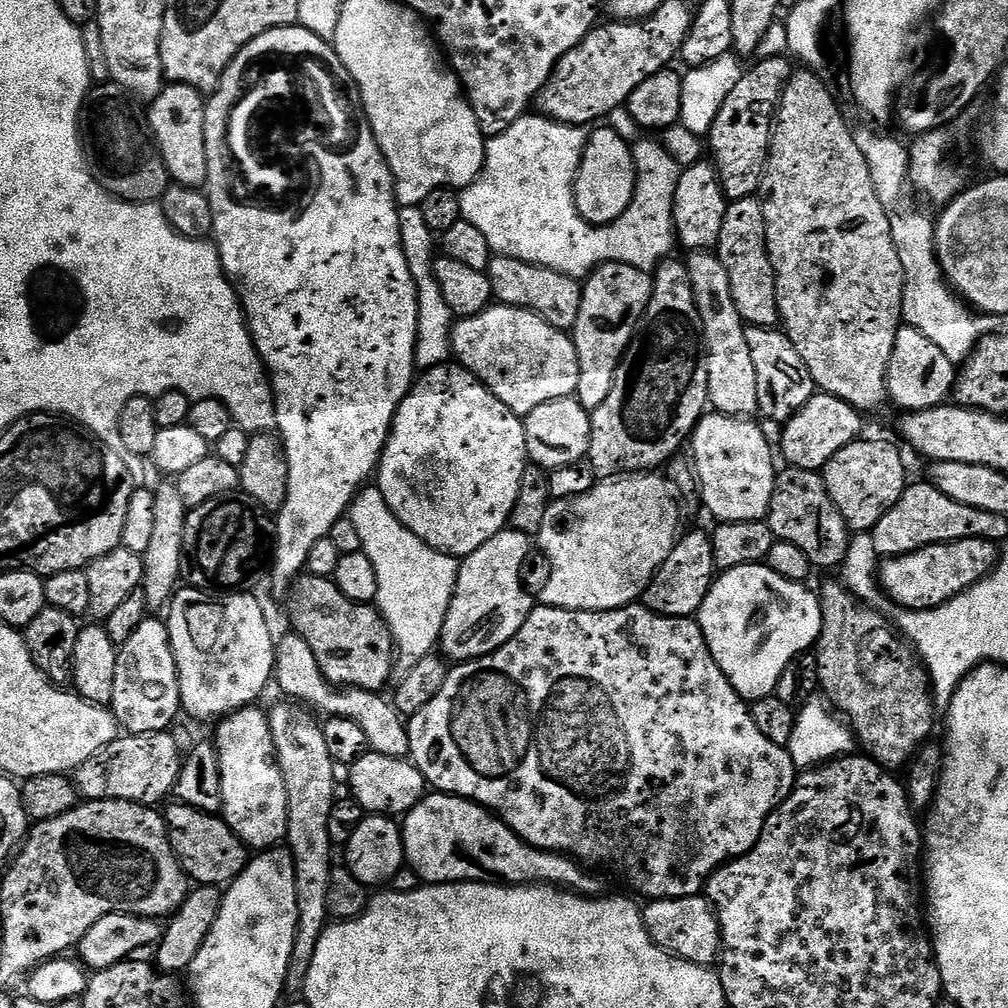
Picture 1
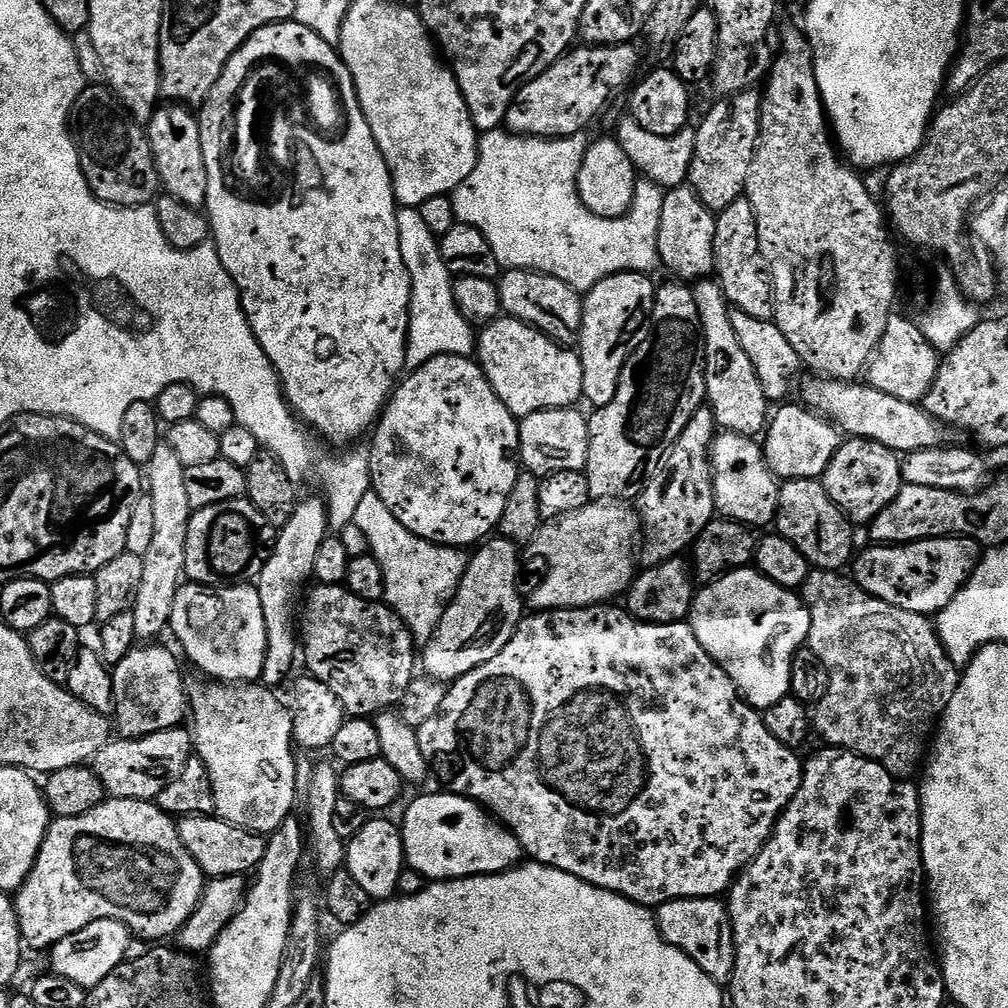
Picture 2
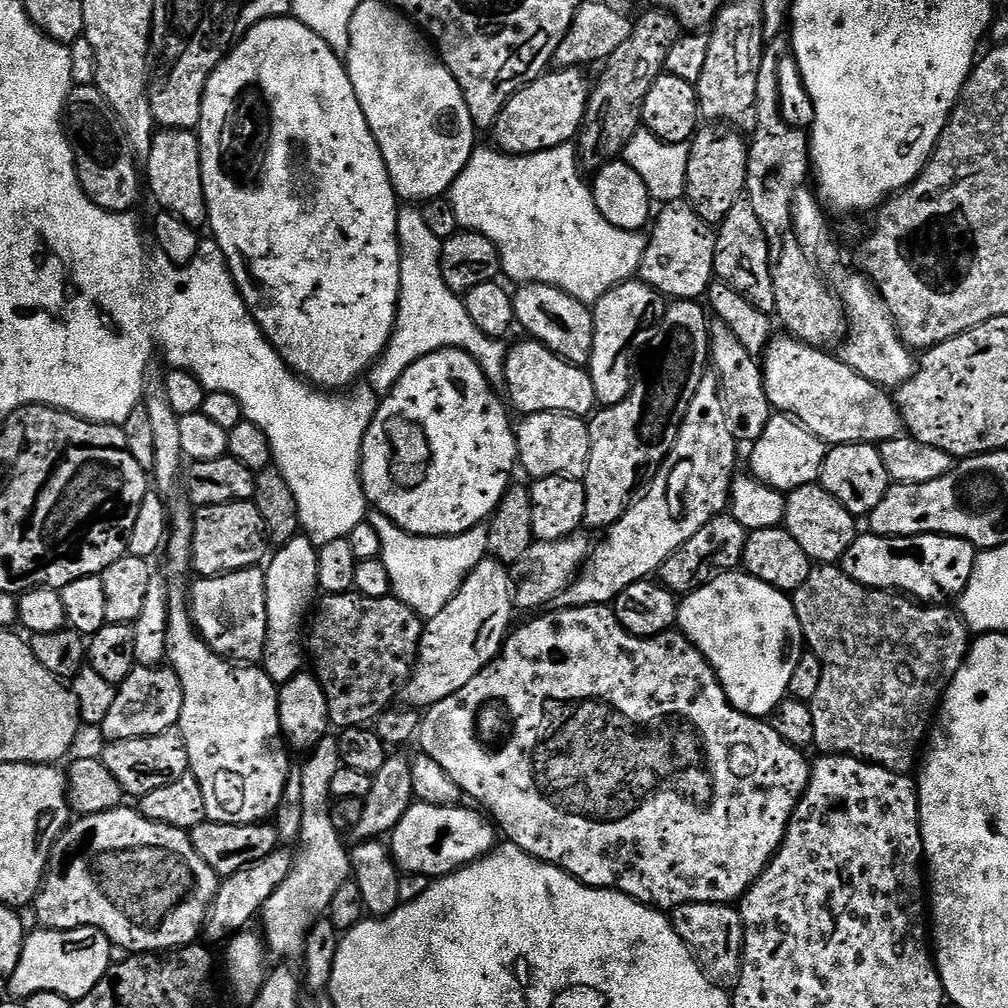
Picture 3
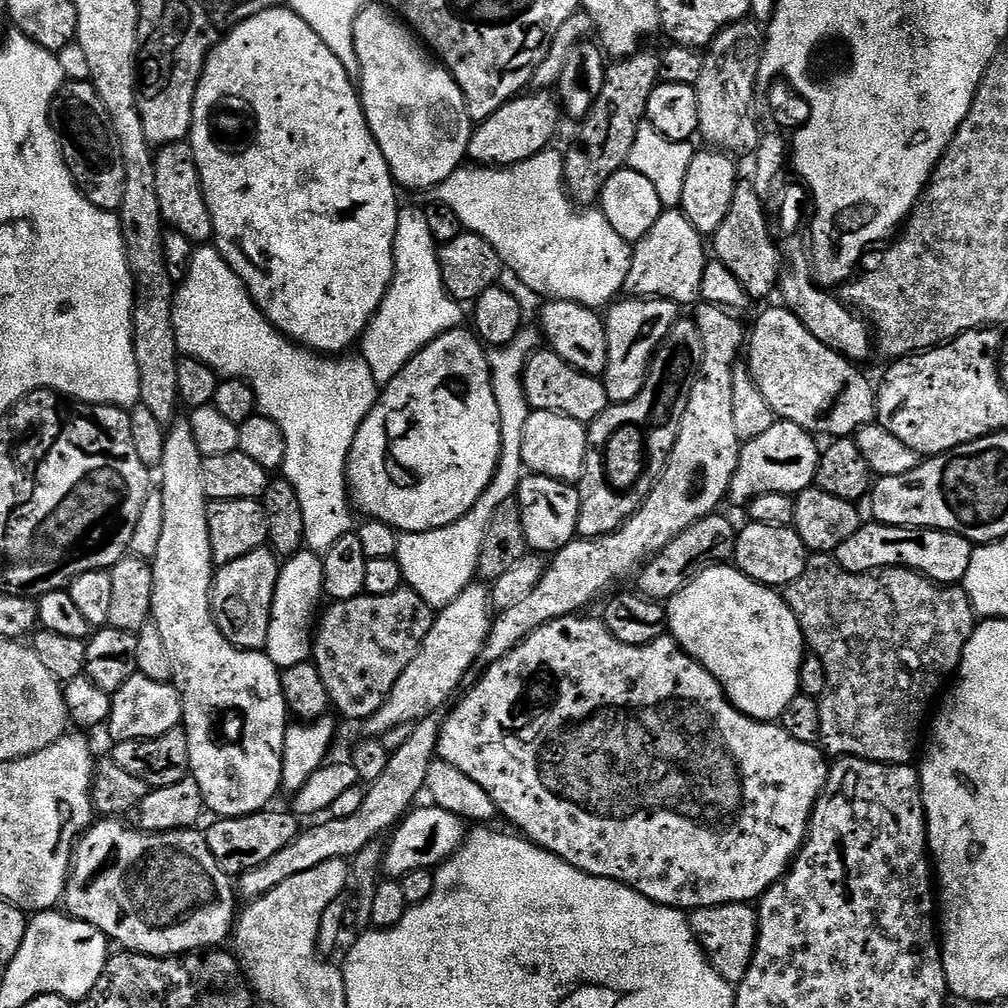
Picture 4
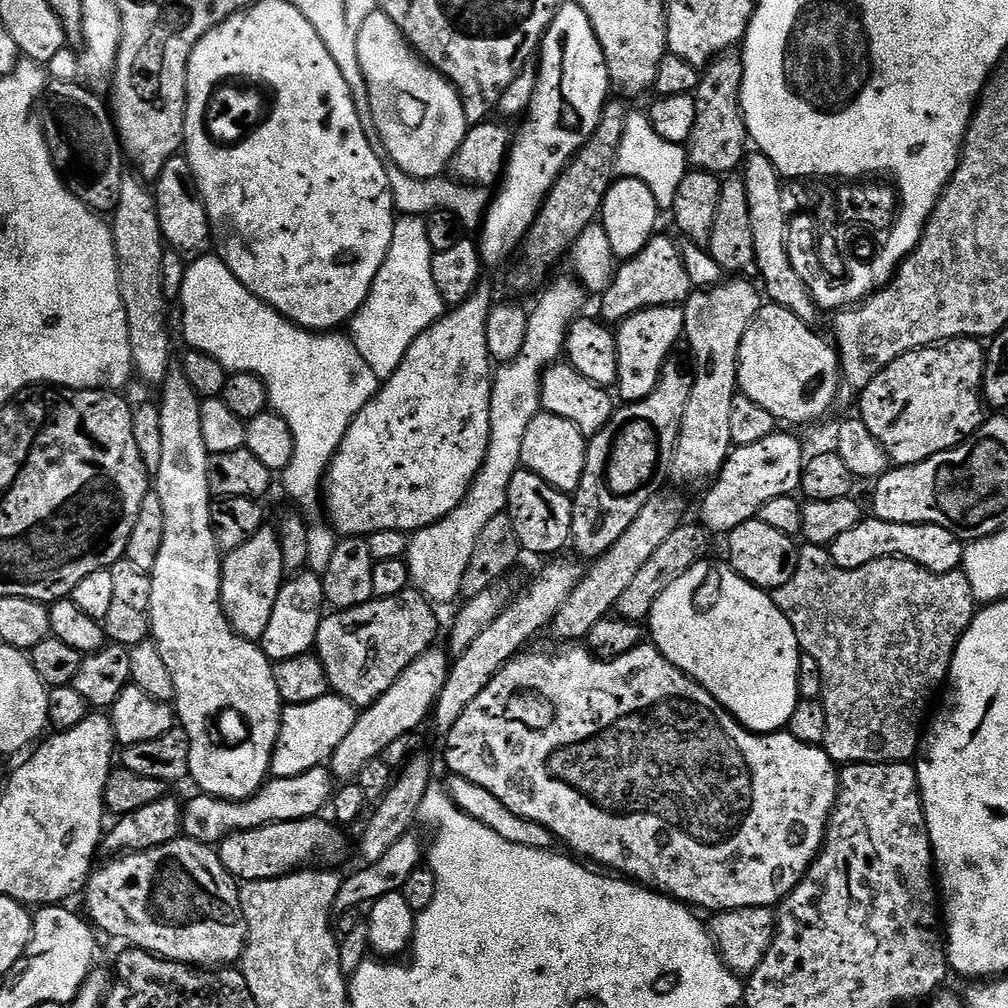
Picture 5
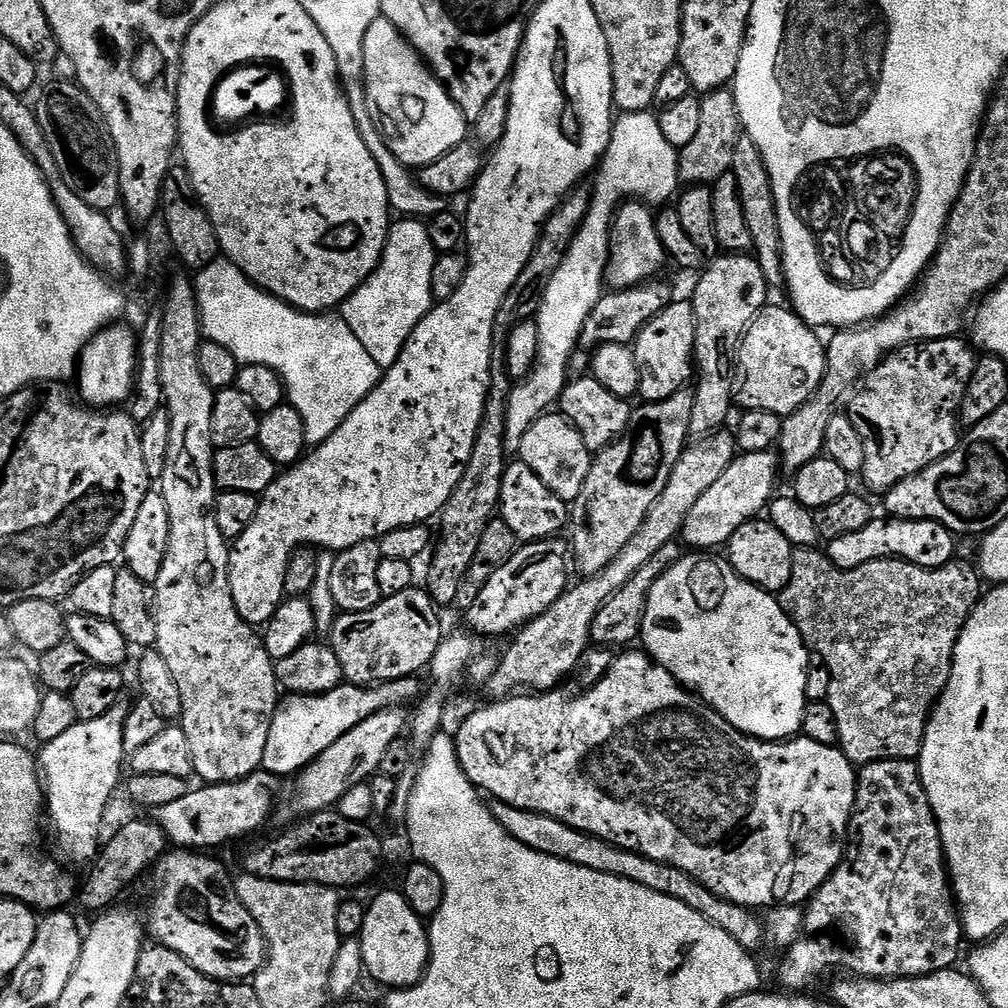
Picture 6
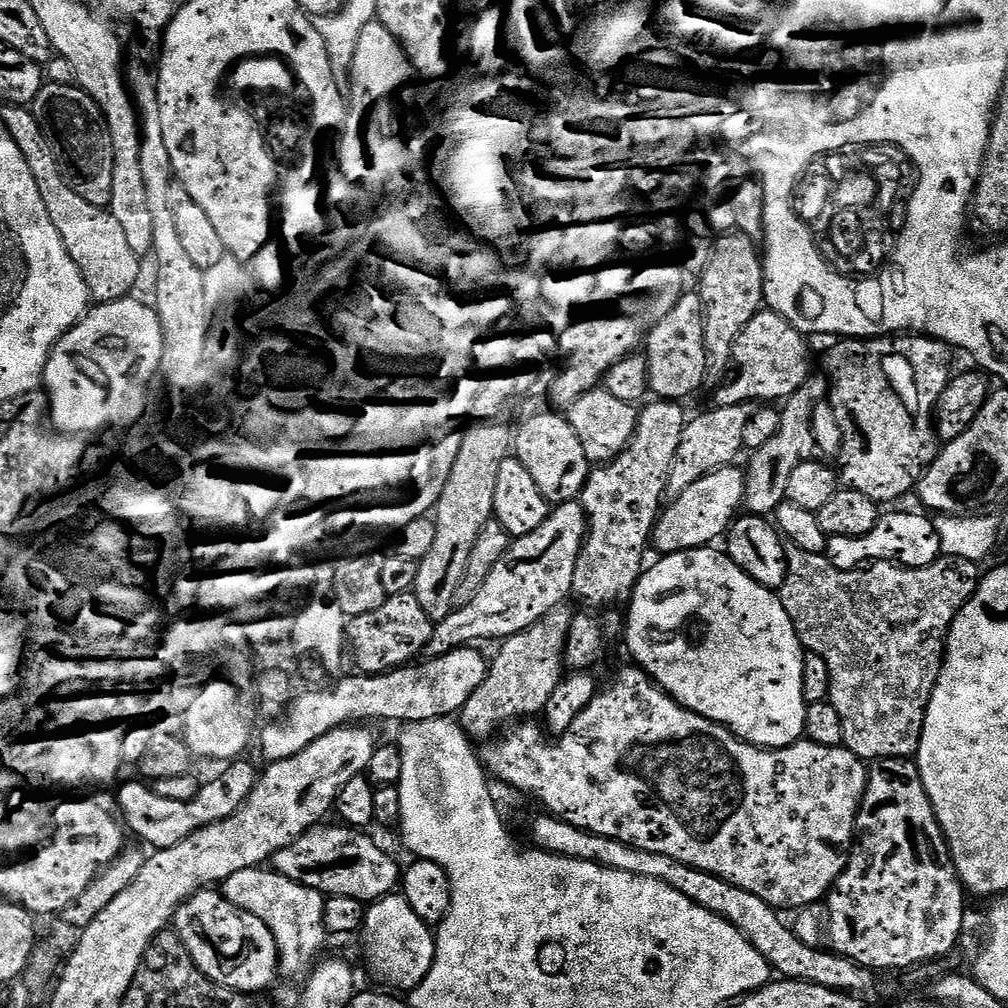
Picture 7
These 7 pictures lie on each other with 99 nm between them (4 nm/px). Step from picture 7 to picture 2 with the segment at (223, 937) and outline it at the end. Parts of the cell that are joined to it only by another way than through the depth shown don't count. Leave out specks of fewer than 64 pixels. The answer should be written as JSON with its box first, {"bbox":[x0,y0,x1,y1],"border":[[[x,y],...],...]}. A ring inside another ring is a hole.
{"bbox":[14,798,206,950],"border":[[[115,798],[105,799],[104,803],[98,805],[97,808],[82,814],[78,818],[53,819],[48,826],[48,833],[38,850],[36,861],[30,870],[30,874],[26,878],[24,885],[16,889],[14,893],[16,921],[20,927],[21,941],[27,947],[29,944],[32,948],[51,950],[58,942],[62,942],[62,938],[70,938],[70,934],[78,934],[78,930],[90,926],[90,922],[98,922],[99,920],[116,920],[119,924],[126,925],[133,937],[141,936],[144,940],[156,940],[152,942],[167,941],[164,940],[167,936],[168,939],[175,937],[181,926],[186,922],[186,918],[190,918],[190,914],[194,914],[194,910],[202,898],[202,890],[206,883],[203,870],[194,862],[194,858],[190,858],[186,846],[182,846],[182,838],[178,834],[176,825],[177,821],[173,817],[166,815],[153,801],[117,800]]]}

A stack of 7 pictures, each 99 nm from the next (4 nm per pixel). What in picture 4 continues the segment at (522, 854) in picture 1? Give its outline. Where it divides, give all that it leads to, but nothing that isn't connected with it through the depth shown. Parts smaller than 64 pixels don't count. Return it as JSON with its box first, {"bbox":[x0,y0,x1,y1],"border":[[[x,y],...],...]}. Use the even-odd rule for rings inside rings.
{"bbox":[382,806,466,878],"border":[[[435,806],[420,807],[413,807],[391,833],[392,841],[387,841],[382,868],[387,875],[388,872],[392,875],[389,877],[399,878],[423,868],[435,870],[463,845],[466,835],[465,821],[450,814],[450,810],[442,810]]]}

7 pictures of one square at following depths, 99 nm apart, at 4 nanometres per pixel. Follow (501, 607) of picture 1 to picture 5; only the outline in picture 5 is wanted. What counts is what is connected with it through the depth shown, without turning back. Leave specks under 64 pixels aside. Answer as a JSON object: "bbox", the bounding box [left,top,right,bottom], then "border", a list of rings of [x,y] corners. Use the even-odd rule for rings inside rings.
{"bbox":[330,646,450,781],"border":[[[440,646],[427,648],[417,660],[406,666],[406,670],[402,670],[398,682],[394,682],[394,686],[390,686],[390,690],[386,690],[386,694],[382,694],[376,704],[357,715],[354,730],[350,730],[350,734],[346,734],[346,738],[342,738],[342,742],[332,752],[330,771],[337,781],[355,781],[366,762],[381,759],[390,742],[411,737],[411,732],[423,720],[425,723],[431,717],[448,677],[450,656],[445,652]]]}

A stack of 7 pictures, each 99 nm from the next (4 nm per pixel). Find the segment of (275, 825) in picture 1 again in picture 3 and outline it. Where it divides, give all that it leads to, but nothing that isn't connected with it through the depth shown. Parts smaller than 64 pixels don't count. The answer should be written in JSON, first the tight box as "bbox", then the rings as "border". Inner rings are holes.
{"bbox":[166,600,290,824],"border":[[[188,600],[168,601],[168,629],[166,630],[167,663],[182,682],[182,714],[178,731],[186,742],[190,774],[198,778],[206,798],[206,814],[215,824],[258,824],[267,821],[284,797],[290,765],[281,740],[279,691],[275,682],[260,666],[241,666],[218,655],[196,631]]]}

